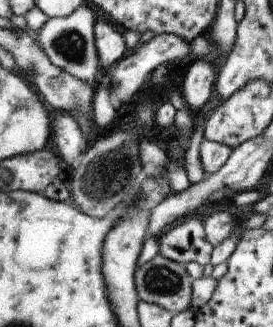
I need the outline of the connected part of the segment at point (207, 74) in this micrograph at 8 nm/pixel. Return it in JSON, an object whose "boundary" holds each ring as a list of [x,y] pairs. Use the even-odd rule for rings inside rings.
{"boundary":[[[192,62],[188,70],[184,70],[180,78],[180,94],[184,96],[184,102],[188,104],[190,112],[198,112],[204,102],[208,102],[210,92],[216,84],[216,70],[210,62]]]}

